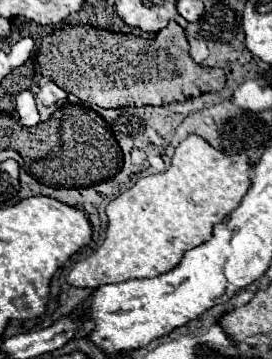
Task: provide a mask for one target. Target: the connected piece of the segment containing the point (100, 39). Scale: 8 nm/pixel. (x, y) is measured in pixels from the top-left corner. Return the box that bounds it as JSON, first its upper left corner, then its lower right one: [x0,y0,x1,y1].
[37,21,225,109]

